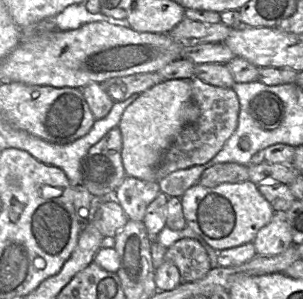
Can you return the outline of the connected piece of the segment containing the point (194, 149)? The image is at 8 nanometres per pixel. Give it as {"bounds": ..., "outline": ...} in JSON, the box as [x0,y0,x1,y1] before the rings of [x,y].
{"bounds":[156,77,240,181],"outline":[[[193,77],[191,92],[200,116],[195,122],[184,126],[168,147],[156,170],[156,181],[174,171],[207,163],[218,154],[237,128],[240,105],[233,88],[213,86]]]}

